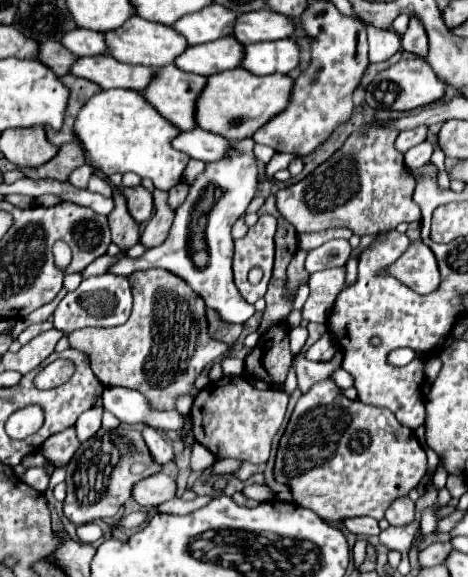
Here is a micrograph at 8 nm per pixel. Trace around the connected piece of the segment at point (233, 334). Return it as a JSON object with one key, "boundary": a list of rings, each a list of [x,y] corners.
{"boundary":[[[207,308],[207,322],[209,322],[209,334],[225,344],[235,344],[237,338],[241,336],[243,326],[233,326],[233,324],[225,324],[219,320],[219,316],[215,314],[215,310]]]}

